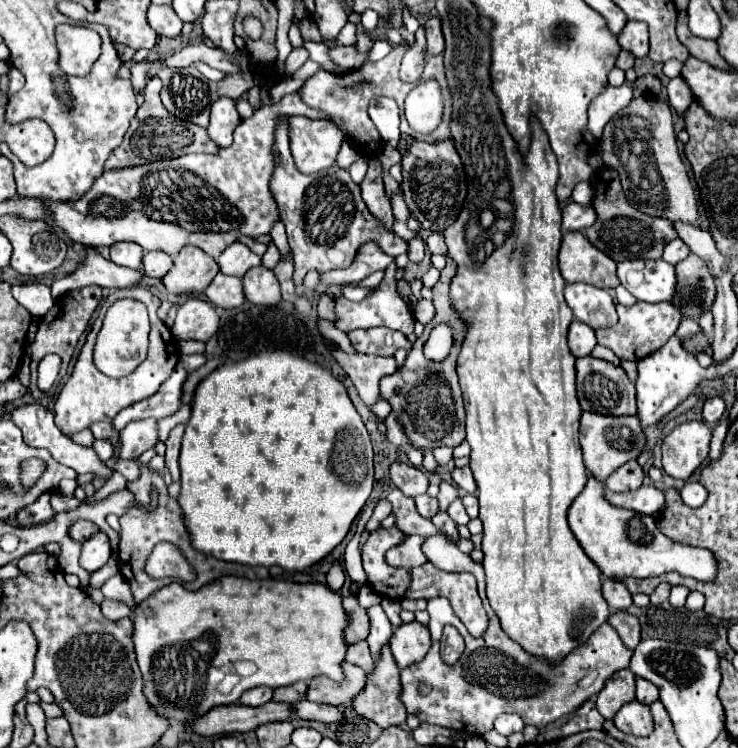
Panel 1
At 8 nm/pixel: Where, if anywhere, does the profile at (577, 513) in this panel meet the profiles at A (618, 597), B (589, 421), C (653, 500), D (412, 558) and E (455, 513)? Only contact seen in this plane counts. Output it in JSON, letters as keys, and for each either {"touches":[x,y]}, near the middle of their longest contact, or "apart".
{"A":{"touches":[612,579]},"B":{"touches":[595,478]},"C":{"touches":[623,507]},"D":"apart","E":"apart"}

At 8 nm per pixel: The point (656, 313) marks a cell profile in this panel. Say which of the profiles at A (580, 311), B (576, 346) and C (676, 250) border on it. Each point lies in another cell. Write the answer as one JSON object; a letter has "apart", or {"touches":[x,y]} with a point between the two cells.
{"A":{"touches":[612,325]},"B":{"touches":[595,337]},"C":"apart"}

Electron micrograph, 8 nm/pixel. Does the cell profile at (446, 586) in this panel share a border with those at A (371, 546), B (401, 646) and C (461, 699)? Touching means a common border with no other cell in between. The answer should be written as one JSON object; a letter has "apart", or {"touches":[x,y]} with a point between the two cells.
{"A":{"touches":[408,585]},"B":"apart","C":{"touches":[451,604]}}

